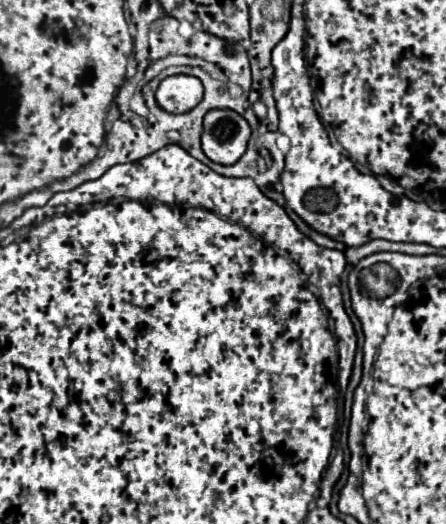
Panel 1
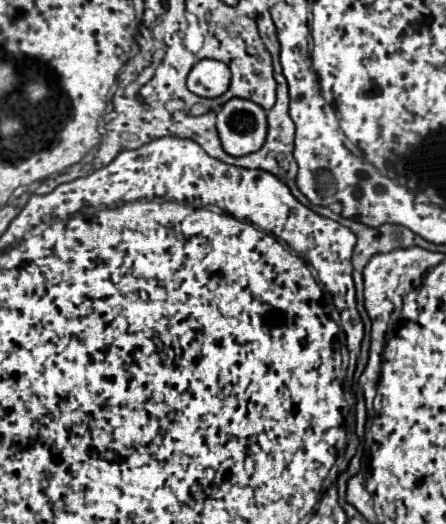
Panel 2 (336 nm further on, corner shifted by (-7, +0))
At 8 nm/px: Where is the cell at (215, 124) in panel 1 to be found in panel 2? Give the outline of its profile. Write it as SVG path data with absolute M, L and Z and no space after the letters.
M235 97L217 111L217 131L223 149L233 157L259 151L267 137L265 109L249 99Z

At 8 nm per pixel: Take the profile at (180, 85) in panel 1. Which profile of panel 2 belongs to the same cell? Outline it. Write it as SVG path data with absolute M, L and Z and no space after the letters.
M215 59L199 61L187 77L187 89L207 99L223 95L229 89L229 83L231 83L231 69L223 61Z

